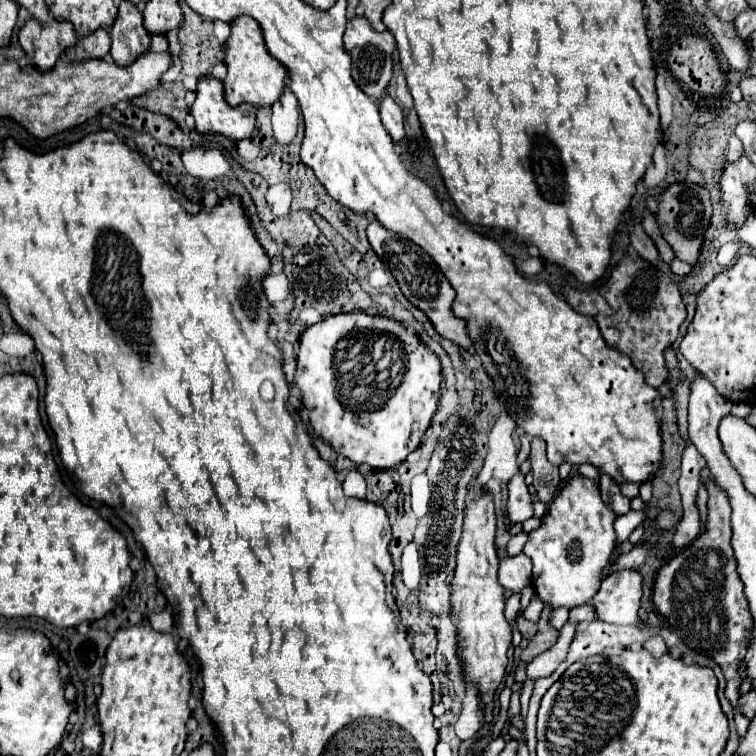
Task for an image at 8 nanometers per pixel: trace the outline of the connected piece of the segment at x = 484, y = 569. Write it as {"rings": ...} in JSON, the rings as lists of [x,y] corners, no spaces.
{"rings":[[[477,476],[473,482],[469,482],[469,496],[465,504],[465,518],[463,518],[463,528],[461,528],[461,542],[457,548],[457,568],[455,576],[451,580],[451,604],[453,604],[453,622],[457,626],[457,656],[463,664],[465,674],[477,684],[481,702],[485,704],[485,722],[493,722],[493,698],[497,686],[503,680],[505,668],[507,668],[507,650],[511,644],[511,626],[507,624],[503,612],[505,612],[505,588],[497,580],[497,566],[499,566],[499,556],[497,556],[497,546],[495,546],[495,534],[497,534],[497,512],[495,512],[495,502],[493,494],[489,490],[477,490]]]}

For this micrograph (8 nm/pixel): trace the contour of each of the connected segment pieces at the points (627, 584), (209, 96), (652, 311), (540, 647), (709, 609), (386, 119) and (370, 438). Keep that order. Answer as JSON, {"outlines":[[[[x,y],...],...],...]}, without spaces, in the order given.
{"outlines":[[[[621,570],[605,576],[601,590],[591,600],[597,618],[611,624],[639,624],[639,602],[643,596],[643,576],[637,570]]],[[[205,76],[199,80],[197,98],[191,106],[195,128],[201,134],[225,134],[231,140],[241,140],[253,134],[255,114],[249,104],[231,108],[223,98],[223,82]]],[[[625,254],[621,262],[611,270],[609,280],[599,288],[577,290],[569,284],[563,286],[565,300],[575,312],[593,316],[607,346],[629,356],[633,366],[643,372],[645,382],[659,388],[667,378],[663,350],[675,342],[681,322],[687,318],[687,310],[679,292],[679,286],[659,266]]],[[[543,606],[541,618],[539,618],[539,632],[529,640],[529,646],[523,648],[523,652],[521,652],[521,664],[515,670],[515,680],[517,682],[523,682],[527,678],[527,674],[525,674],[527,664],[535,656],[539,656],[539,654],[547,652],[549,648],[553,648],[555,642],[557,642],[557,638],[559,638],[559,630],[553,628],[551,622],[549,622],[551,620],[551,612],[553,612],[551,606]]],[[[713,478],[709,480],[707,488],[709,488],[707,524],[689,546],[677,552],[659,570],[653,590],[653,602],[657,610],[669,620],[671,628],[677,634],[683,634],[683,640],[689,648],[703,652],[721,666],[727,678],[725,696],[729,698],[733,708],[739,708],[741,698],[739,688],[743,682],[739,666],[745,660],[747,644],[751,640],[753,618],[749,614],[749,602],[745,602],[743,582],[737,574],[733,550],[729,544],[731,540],[729,498],[723,494],[719,486],[715,486]]],[[[385,92],[381,98],[381,122],[389,130],[395,142],[399,142],[405,136],[403,130],[403,110],[401,106]]],[[[349,312],[349,314],[335,314],[335,316],[327,316],[321,322],[309,326],[301,338],[299,338],[299,346],[297,346],[297,374],[295,374],[295,384],[301,390],[301,400],[305,404],[305,408],[311,410],[311,424],[313,428],[321,434],[323,440],[329,440],[331,446],[335,448],[335,452],[347,456],[351,462],[359,464],[369,464],[375,470],[389,470],[399,466],[419,444],[421,438],[425,434],[425,430],[431,424],[431,418],[437,410],[437,400],[441,396],[441,362],[439,356],[427,348],[427,344],[421,342],[419,336],[407,336],[405,326],[397,320],[391,320],[387,316],[371,316],[365,312]]]]}

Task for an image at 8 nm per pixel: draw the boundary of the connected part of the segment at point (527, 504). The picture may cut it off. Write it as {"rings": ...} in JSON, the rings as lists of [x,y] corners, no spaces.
{"rings":[[[517,472],[511,482],[509,482],[509,502],[507,502],[507,510],[509,510],[509,518],[511,522],[523,522],[527,518],[533,516],[531,510],[531,494],[527,490],[525,484],[525,474]]]}

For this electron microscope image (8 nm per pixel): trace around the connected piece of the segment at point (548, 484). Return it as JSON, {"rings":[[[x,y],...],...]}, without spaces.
{"rings":[[[533,438],[531,440],[531,470],[533,470],[533,488],[537,492],[537,498],[547,504],[555,492],[561,486],[559,478],[559,468],[553,466],[545,458],[545,440],[543,438]]]}

